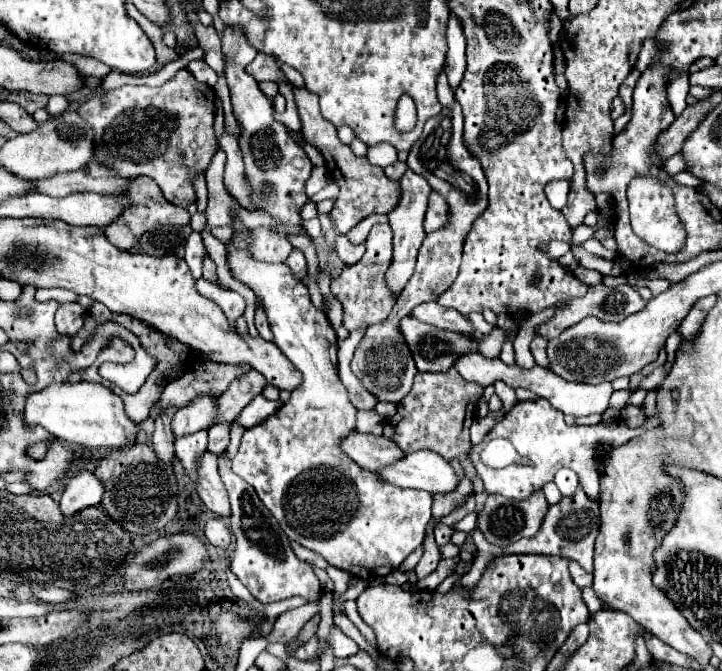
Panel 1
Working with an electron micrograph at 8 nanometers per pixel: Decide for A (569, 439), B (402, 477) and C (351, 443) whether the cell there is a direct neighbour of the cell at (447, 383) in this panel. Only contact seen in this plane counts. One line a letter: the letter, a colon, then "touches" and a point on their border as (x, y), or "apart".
A: touches (471, 461)
B: touches (430, 450)
C: touches (394, 443)

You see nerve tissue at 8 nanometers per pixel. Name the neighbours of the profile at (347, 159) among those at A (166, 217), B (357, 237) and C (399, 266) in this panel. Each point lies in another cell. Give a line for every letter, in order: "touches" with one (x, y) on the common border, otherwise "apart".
A: apart
B: touches (364, 220)
C: touches (399, 199)

